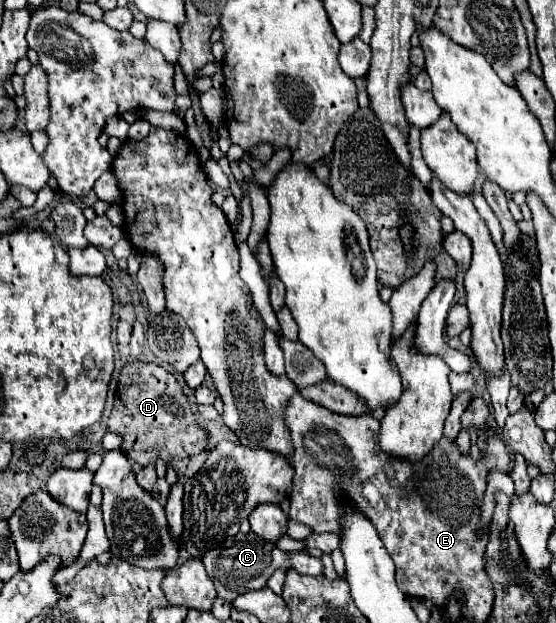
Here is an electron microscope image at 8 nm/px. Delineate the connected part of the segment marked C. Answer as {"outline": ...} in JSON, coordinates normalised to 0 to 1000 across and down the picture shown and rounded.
{"outline":[[[450,854],[450,857],[424,857],[421,864],[410,864],[410,870],[403,870],[403,876],[374,883],[367,889],[363,902],[367,902],[378,928],[388,937],[392,960],[410,963],[410,966],[417,966],[424,957],[446,950],[446,947],[475,944],[478,931],[486,928],[486,921],[500,909],[518,909],[518,912],[536,915],[540,921],[565,925],[565,928],[576,928],[579,915],[583,915],[576,896],[565,896],[565,892],[558,892],[550,886],[525,886],[525,889],[507,886],[489,870],[478,870],[478,867],[464,864],[457,854]]]}

